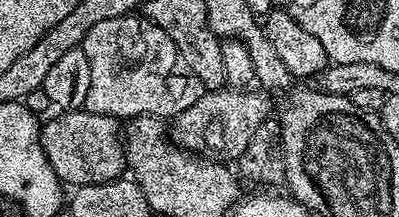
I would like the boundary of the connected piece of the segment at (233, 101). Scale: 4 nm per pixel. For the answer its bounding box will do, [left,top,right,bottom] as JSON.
[170,88,269,164]

